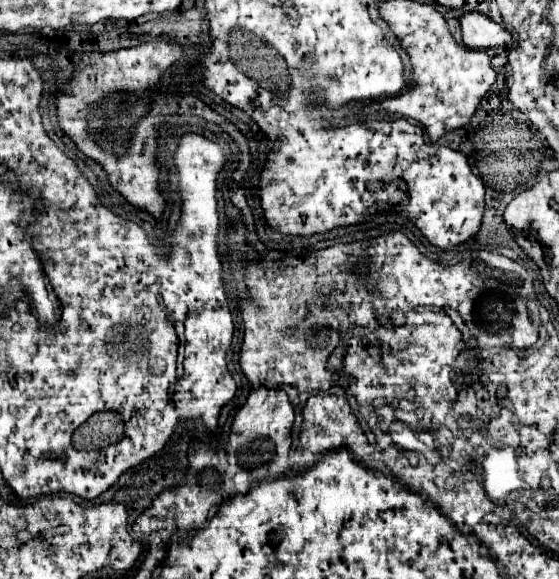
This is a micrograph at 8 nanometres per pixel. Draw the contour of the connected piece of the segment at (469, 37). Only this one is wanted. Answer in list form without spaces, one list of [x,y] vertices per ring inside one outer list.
[[[476,11],[464,13],[460,23],[462,23],[464,45],[468,45],[470,49],[492,49],[512,43],[512,35],[500,25],[492,23],[484,13]]]

